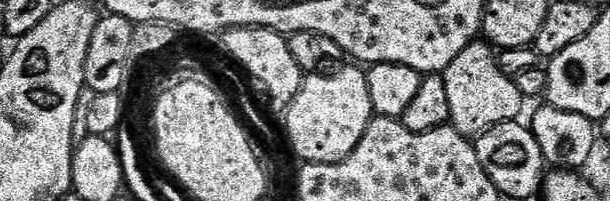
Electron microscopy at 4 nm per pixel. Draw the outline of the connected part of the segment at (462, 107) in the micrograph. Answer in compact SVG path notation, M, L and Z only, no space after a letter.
M476 41L461 49L453 61L441 72L445 81L445 90L449 96L449 113L451 114L450 126L457 129L457 133L468 137L478 137L494 127L510 124L523 111L525 96L521 89L517 89L514 78L501 73L501 65L497 58L497 51L492 44L486 41Z

